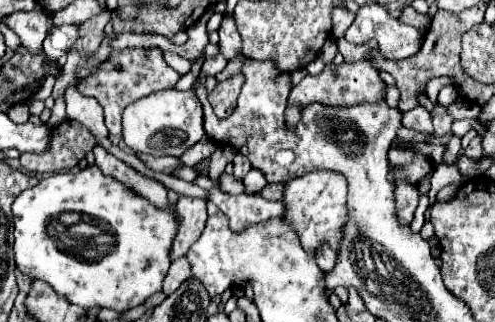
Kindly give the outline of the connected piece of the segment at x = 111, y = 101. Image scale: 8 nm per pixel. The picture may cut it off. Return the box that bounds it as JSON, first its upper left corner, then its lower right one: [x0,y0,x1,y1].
[77,49,179,137]

